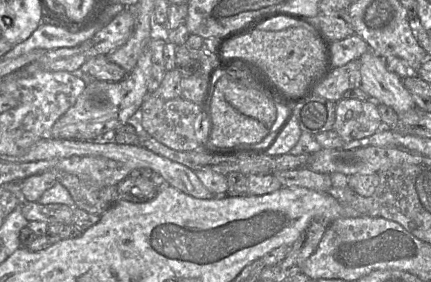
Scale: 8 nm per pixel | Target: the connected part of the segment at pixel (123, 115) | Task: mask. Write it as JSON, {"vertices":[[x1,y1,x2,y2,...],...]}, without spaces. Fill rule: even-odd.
{"vertices":[[149,42,144,47,134,69,121,81,92,80,88,82,75,104,70,107,53,125,49,137,64,140,102,140,111,135,118,127,136,122,138,110,148,92,151,77,152,57]]}

